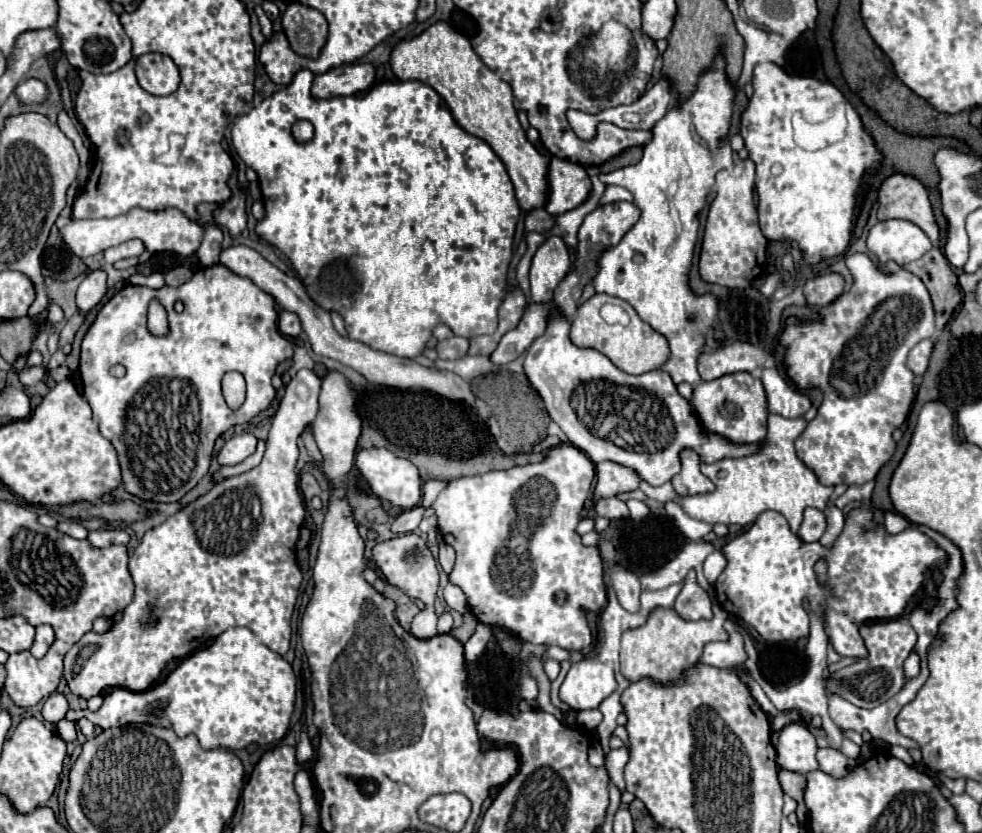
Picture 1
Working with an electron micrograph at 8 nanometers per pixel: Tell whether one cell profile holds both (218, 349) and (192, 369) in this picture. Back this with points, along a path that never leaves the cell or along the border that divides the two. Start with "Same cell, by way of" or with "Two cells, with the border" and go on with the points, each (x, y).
Same cell, by way of (207, 350)

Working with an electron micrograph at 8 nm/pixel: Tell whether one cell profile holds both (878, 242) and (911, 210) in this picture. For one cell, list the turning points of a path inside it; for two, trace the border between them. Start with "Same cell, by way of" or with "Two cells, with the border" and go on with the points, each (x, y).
Two cells, with the border (880, 222), (888, 221), (889, 219), (906, 219), (911, 221), (911, 223), (918, 225), (927, 234), (932, 246)

